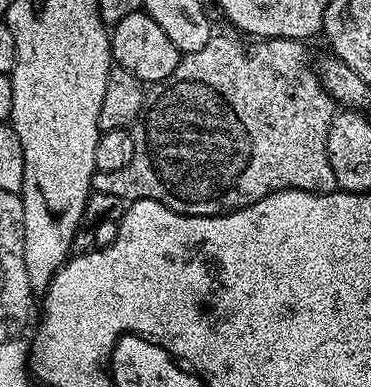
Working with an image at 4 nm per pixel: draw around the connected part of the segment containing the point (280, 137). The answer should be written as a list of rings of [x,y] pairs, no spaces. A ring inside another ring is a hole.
[[[210,36],[207,44],[199,48],[199,52],[184,55],[181,62],[161,82],[152,87],[147,98],[147,105],[139,119],[132,127],[135,156],[131,156],[131,164],[127,168],[119,168],[119,172],[103,172],[98,170],[93,175],[92,189],[107,192],[111,196],[119,196],[122,202],[138,202],[139,200],[155,200],[177,214],[191,216],[215,216],[230,214],[233,210],[242,210],[244,206],[263,200],[268,194],[280,190],[306,190],[312,194],[331,194],[338,189],[335,172],[331,172],[331,160],[327,156],[327,136],[333,123],[335,103],[332,96],[321,83],[318,71],[309,63],[309,54],[305,51],[306,43],[295,38],[267,38],[252,43],[254,46],[243,46],[233,38],[217,38]]]

